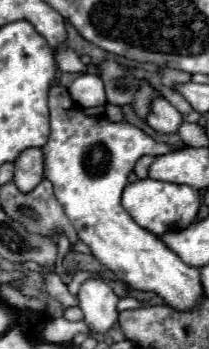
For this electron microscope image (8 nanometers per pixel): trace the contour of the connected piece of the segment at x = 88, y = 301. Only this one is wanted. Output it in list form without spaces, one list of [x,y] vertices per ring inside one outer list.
[[[88,279],[78,291],[78,301],[90,333],[108,333],[116,325],[118,297],[102,279]]]

